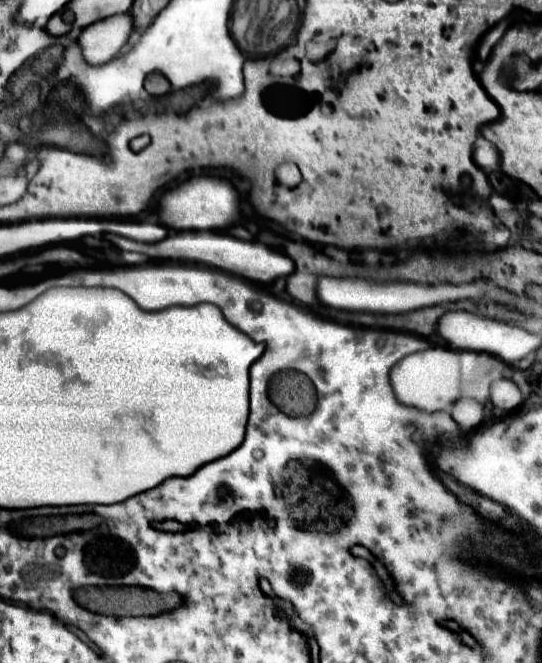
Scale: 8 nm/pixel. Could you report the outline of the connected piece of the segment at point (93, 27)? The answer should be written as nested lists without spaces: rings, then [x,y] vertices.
[[[112,16],[110,20],[102,20],[98,24],[90,24],[78,36],[78,46],[82,50],[82,58],[90,66],[106,64],[116,58],[124,48],[132,34],[132,16]]]

